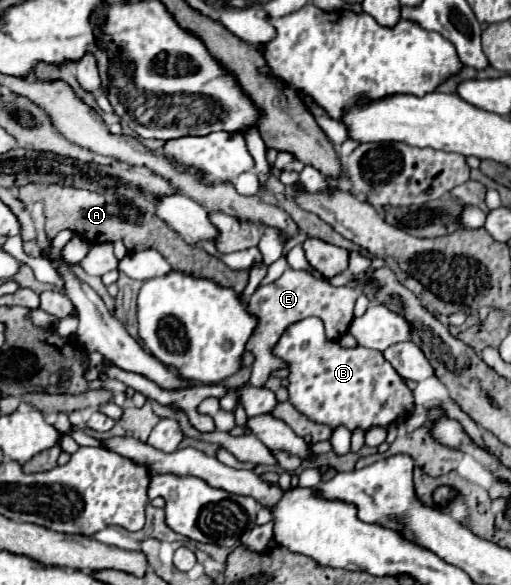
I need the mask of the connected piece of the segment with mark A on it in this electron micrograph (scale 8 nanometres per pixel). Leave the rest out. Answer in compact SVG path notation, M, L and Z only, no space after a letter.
M26 184L18 188L18 198L26 204L44 202L48 238L54 238L60 230L72 230L84 236L86 240L90 240L92 244L122 240L128 252L154 248L172 264L174 270L184 274L194 274L196 278L210 278L212 282L218 282L218 286L230 286L232 290L242 292L248 284L248 270L232 270L220 258L208 254L206 250L186 244L182 236L174 232L164 220L160 220L152 210L128 204L126 198L118 198L114 194L90 192L74 186L62 186L62 184Z

